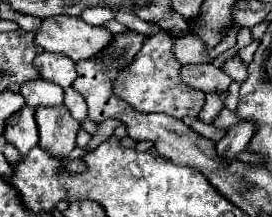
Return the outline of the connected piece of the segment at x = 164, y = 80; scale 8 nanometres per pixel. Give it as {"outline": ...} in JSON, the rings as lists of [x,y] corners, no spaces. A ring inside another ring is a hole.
{"outline":[[[157,33],[153,37],[147,37],[139,55],[131,63],[131,67],[123,69],[119,73],[119,79],[115,79],[115,93],[131,103],[137,111],[143,113],[165,113],[177,119],[183,117],[197,117],[205,103],[205,93],[189,87],[181,79],[181,63],[177,61],[173,53],[173,35],[171,33]]]}

